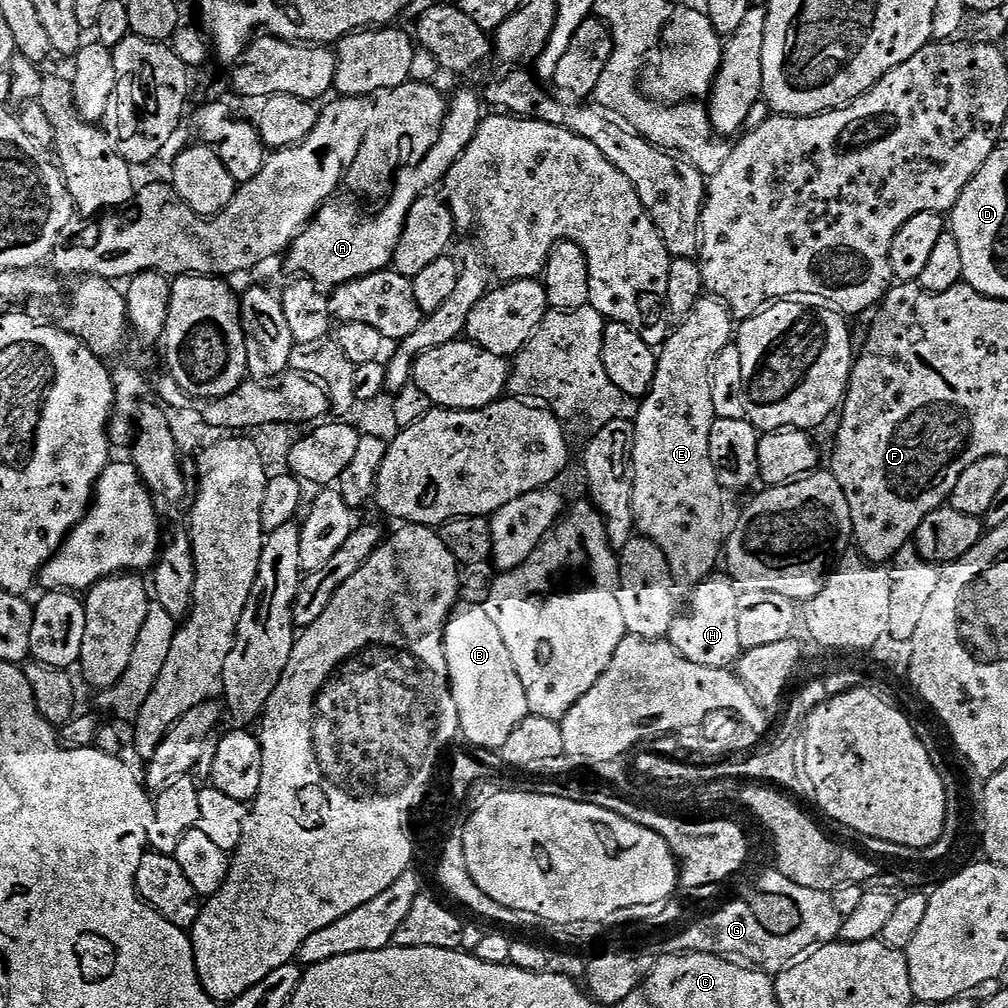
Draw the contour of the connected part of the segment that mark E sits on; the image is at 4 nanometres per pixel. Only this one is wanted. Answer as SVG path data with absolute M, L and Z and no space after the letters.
M701 298L694 306L694 310L689 316L683 317L680 329L673 331L668 339L664 341L658 352L656 362L656 373L654 374L654 382L650 386L650 390L639 401L640 409L634 415L634 423L636 425L636 433L634 434L634 450L632 451L632 481L634 482L634 514L636 515L636 530L641 536L645 536L647 540L652 540L662 550L662 554L666 558L666 562L672 571L672 579L677 585L689 584L695 586L701 584L703 580L707 580L709 576L717 571L716 563L721 563L722 549L726 544L726 524L720 521L720 515L724 512L725 493L722 491L720 484L716 481L714 474L714 462L710 462L710 430L712 423L716 418L714 410L714 402L710 398L710 378L712 377L712 361L722 349L724 349L734 336L734 317L728 311L728 307L721 300L715 298Z

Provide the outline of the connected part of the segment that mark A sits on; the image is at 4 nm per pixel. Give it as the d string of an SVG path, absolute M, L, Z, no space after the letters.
M460 92L453 100L451 97L447 101L440 137L427 154L419 157L417 164L420 165L417 168L404 166L397 171L387 197L389 200L385 202L381 212L356 221L352 220L346 209L334 204L336 202L325 203L287 249L286 257L300 271L297 273L315 280L321 286L335 286L368 276L371 272L385 271L393 263L393 256L402 238L411 207L420 196L435 189L432 187L443 181L474 138L482 119L482 100L477 93L476 96L472 92Z

